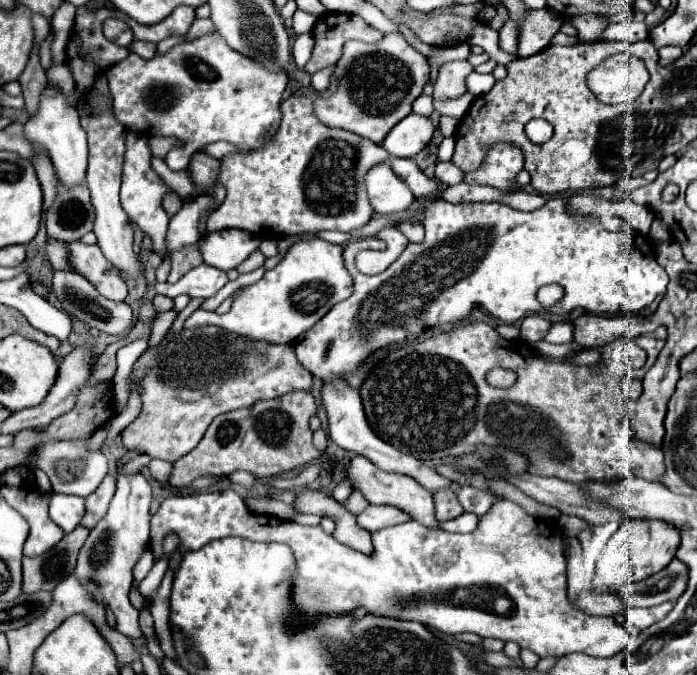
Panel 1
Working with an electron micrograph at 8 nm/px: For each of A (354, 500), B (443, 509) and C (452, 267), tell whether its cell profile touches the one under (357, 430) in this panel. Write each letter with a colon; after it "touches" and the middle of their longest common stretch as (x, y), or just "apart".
A: apart
B: touches (443, 487)
C: touches (331, 379)

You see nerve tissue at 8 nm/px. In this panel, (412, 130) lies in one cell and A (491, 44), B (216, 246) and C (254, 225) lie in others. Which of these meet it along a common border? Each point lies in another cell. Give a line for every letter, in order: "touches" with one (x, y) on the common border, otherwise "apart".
A: apart
B: apart
C: touches (386, 150)

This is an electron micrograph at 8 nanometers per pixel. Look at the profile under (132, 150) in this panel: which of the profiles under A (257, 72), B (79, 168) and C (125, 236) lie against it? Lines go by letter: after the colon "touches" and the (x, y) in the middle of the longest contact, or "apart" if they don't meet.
A: touches (138, 132)
B: apart
C: touches (120, 181)

